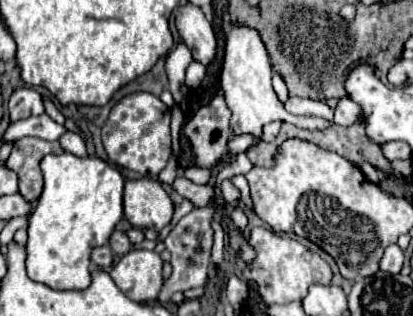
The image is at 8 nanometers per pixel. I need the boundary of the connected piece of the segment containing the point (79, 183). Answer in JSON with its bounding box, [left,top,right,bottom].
[27,154,123,290]

